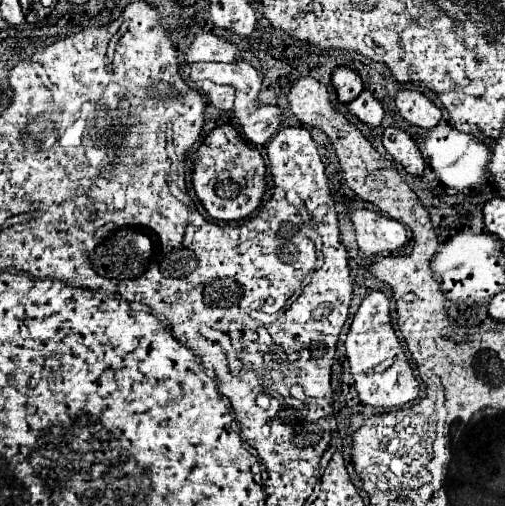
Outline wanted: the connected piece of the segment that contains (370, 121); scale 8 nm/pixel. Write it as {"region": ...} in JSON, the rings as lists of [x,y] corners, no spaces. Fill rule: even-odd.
{"region":[[[363,90],[357,96],[357,100],[353,100],[347,108],[349,108],[351,116],[355,116],[357,120],[361,120],[363,124],[367,124],[371,128],[377,128],[383,120],[383,108],[381,108],[379,100],[375,100],[373,94],[367,90]]]}

